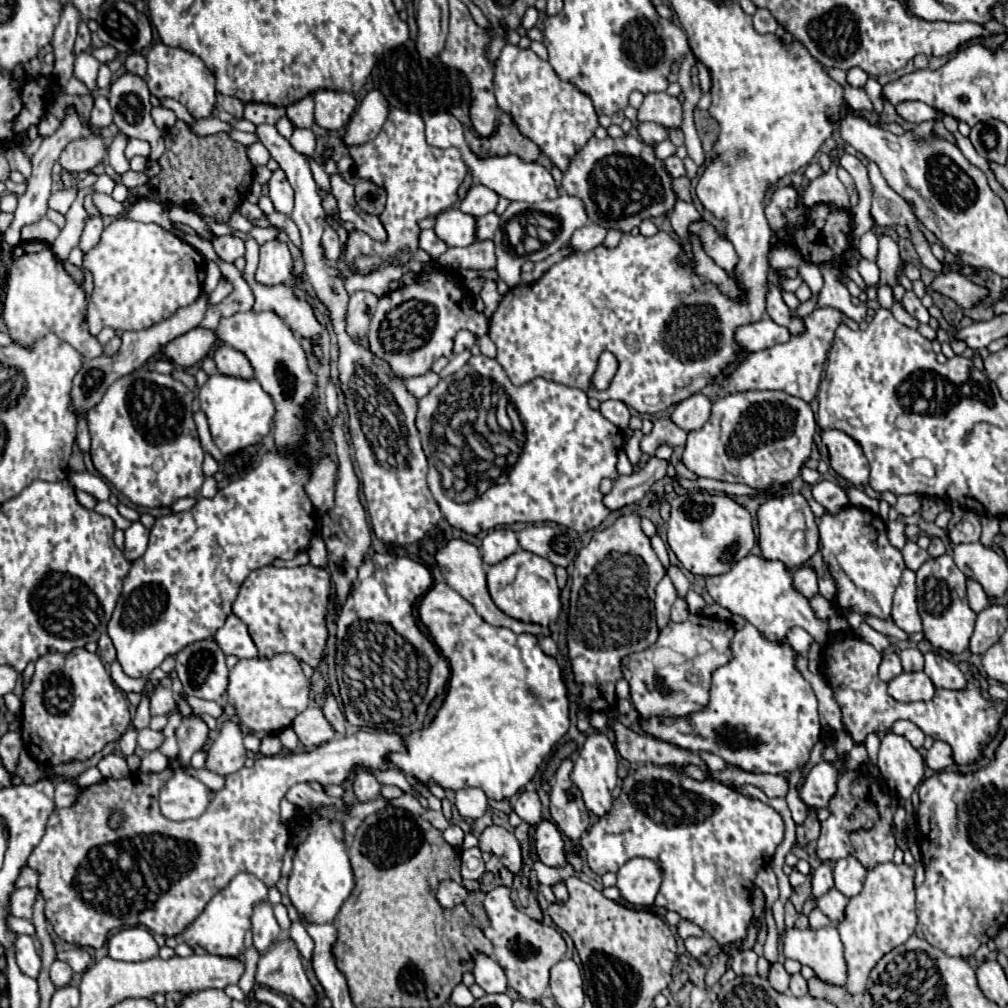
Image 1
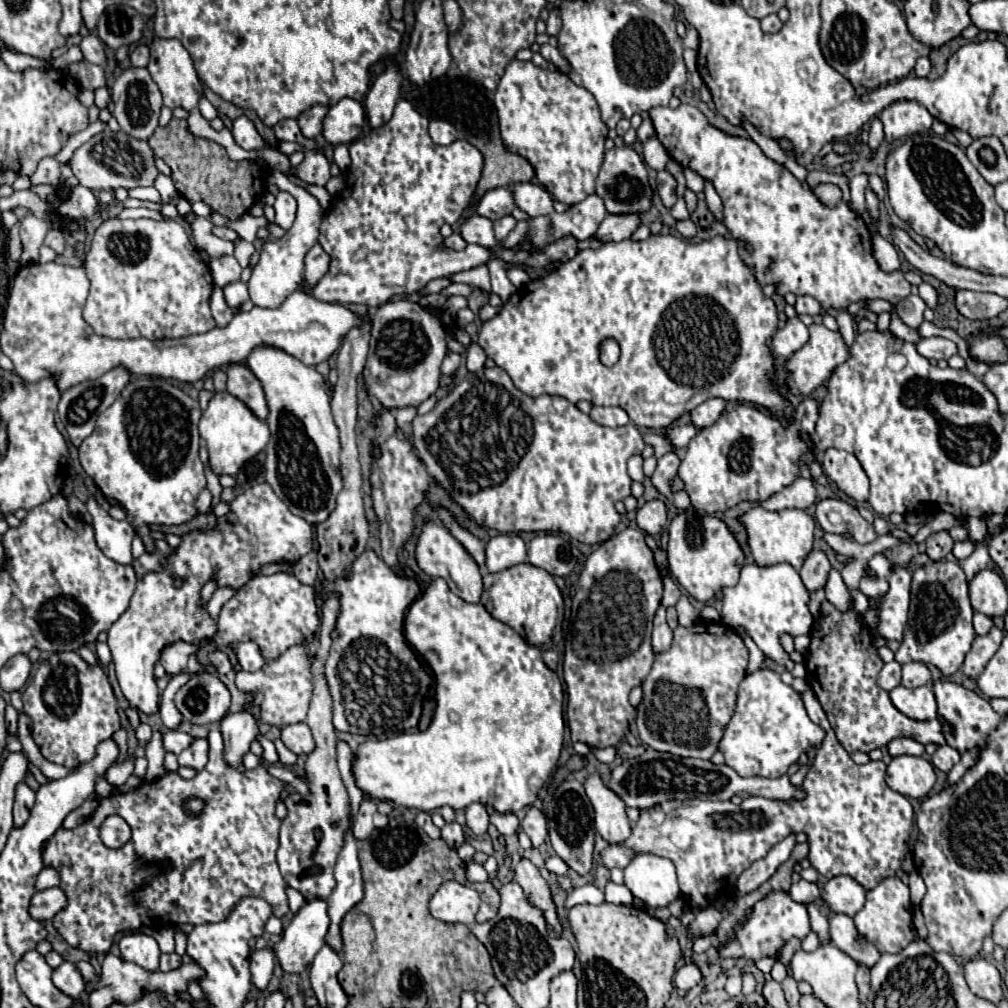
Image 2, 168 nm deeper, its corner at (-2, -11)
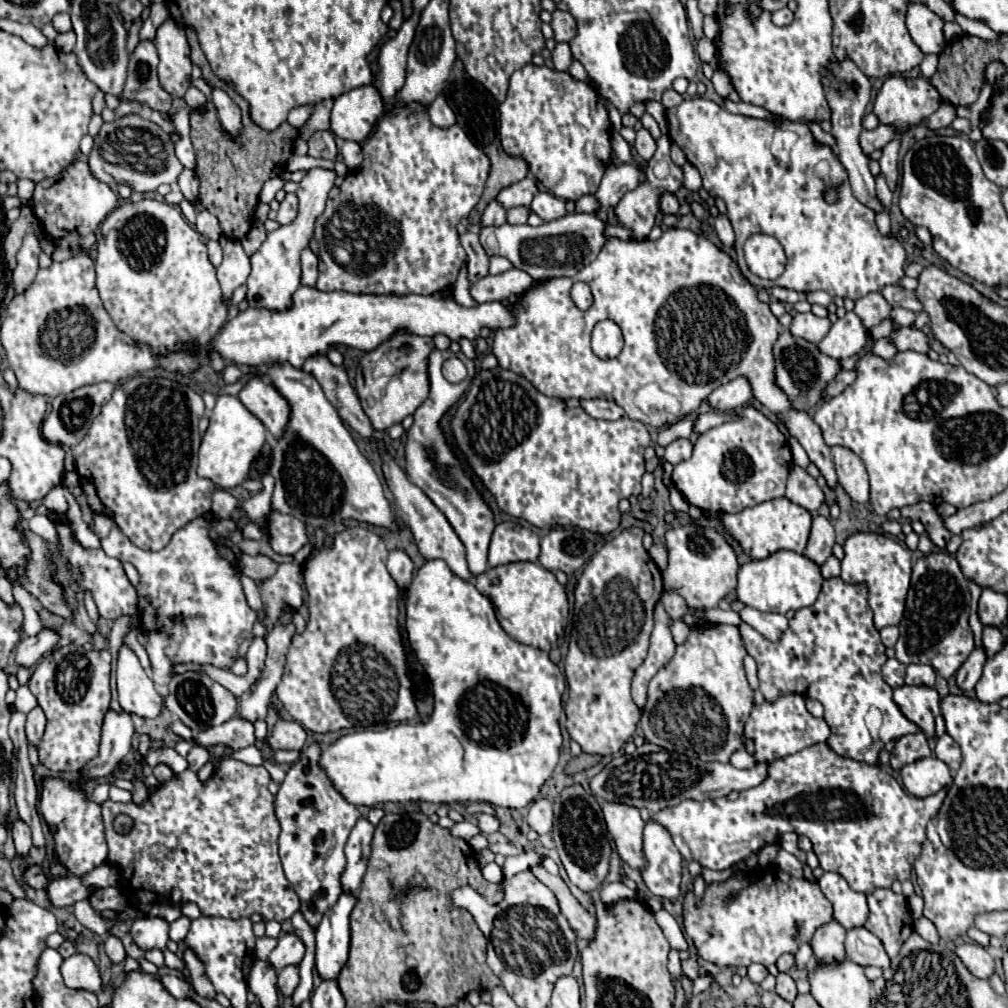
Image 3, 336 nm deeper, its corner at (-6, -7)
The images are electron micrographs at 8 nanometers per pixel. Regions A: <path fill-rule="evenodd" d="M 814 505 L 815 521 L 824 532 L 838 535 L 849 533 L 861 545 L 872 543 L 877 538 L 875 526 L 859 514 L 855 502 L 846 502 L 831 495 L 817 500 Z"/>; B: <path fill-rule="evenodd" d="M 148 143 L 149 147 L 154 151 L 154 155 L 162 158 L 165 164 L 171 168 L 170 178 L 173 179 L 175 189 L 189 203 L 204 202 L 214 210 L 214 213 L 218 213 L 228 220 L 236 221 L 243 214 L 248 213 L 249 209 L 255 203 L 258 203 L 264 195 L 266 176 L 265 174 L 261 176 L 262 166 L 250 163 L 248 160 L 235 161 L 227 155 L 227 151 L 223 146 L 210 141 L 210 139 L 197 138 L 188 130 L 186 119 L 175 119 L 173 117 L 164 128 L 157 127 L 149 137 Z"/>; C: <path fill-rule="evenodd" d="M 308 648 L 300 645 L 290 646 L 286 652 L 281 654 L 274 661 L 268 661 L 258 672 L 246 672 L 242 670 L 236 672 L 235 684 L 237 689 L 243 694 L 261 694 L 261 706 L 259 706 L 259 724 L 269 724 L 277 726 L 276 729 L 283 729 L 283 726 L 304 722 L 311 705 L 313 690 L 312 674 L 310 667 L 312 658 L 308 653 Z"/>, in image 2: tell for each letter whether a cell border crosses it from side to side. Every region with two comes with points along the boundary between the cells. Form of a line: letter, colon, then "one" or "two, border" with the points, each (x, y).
A: one
B: one
C: one

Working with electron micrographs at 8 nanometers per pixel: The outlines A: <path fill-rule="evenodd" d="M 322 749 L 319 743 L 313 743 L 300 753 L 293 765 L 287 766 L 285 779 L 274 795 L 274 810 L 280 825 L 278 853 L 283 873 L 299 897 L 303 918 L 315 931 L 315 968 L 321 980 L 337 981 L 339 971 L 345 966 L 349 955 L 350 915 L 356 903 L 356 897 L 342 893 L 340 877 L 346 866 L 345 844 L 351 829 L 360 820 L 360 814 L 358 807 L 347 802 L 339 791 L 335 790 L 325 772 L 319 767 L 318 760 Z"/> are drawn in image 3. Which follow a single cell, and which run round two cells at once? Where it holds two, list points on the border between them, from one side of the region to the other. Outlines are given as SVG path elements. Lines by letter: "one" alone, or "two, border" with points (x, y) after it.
A: two, border (342, 893), (322, 915), (315, 931)

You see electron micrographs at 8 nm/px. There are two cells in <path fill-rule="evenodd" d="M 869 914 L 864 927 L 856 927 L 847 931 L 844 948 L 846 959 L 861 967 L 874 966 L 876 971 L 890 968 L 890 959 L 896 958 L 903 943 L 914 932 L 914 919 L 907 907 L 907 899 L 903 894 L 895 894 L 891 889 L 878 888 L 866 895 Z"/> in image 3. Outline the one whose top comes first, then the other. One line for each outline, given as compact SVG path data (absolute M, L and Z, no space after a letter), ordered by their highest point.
M878 888L871 894L866 895L869 914L867 923L864 928L872 932L874 936L877 936L883 947L885 947L885 953L890 956L890 959L896 958L896 955L901 951L903 943L910 938L912 932L914 932L914 919L911 917L910 909L907 907L907 899L903 894L895 894L891 889Z
M856 927L847 931L844 943L846 959L861 967L874 966L876 971L890 968L890 956L885 953L881 940L864 927Z

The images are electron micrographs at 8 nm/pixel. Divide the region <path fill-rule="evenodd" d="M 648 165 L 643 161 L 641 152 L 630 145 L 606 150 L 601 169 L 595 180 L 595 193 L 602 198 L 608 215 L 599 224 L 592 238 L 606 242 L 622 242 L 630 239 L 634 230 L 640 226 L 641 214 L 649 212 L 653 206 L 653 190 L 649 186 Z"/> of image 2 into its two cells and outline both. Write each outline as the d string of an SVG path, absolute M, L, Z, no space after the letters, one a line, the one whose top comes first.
M630 145L606 150L601 163L601 169L595 180L595 193L602 198L608 214L626 215L649 212L653 206L653 190L649 186L648 165L643 161L641 152Z
M608 214L599 224L597 231L592 238L595 240L606 242L622 242L622 240L630 239L634 230L640 226L640 216L635 214L612 215Z

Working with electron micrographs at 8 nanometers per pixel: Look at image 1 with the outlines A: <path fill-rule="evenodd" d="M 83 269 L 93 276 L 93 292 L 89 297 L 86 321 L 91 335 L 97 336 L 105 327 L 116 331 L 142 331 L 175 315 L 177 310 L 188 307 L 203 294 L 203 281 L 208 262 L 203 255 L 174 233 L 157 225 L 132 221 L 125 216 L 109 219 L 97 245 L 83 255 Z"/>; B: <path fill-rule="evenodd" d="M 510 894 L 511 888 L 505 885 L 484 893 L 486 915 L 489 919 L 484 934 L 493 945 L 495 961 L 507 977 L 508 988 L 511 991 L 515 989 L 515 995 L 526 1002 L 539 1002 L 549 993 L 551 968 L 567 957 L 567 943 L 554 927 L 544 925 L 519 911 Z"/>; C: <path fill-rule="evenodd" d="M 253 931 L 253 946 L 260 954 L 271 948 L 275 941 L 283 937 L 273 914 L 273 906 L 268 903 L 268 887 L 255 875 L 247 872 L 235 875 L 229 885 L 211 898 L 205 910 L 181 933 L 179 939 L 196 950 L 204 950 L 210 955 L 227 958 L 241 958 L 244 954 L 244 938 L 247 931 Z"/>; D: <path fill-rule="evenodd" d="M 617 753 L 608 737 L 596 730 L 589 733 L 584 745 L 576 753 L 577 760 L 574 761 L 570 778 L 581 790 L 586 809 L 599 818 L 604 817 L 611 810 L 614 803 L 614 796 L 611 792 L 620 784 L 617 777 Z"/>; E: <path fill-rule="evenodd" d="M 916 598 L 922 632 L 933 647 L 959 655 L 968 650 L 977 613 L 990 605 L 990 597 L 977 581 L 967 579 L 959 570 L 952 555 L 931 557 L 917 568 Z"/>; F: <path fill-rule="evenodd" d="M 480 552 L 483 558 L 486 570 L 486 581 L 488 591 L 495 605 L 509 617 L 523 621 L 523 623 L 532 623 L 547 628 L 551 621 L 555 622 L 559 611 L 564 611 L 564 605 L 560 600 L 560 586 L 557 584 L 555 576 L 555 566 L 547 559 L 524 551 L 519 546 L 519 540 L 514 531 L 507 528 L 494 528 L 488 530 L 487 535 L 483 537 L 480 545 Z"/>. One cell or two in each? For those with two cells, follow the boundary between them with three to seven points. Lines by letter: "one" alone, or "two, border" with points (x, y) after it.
A: one
B: one
C: two, border (267, 900), (259, 902), (253, 908), (250, 916), (251, 928)
D: one
E: two, border (968, 579), (965, 582), (967, 602), (976, 614)
F: two, border (519, 548), (498, 562), (487, 566)

